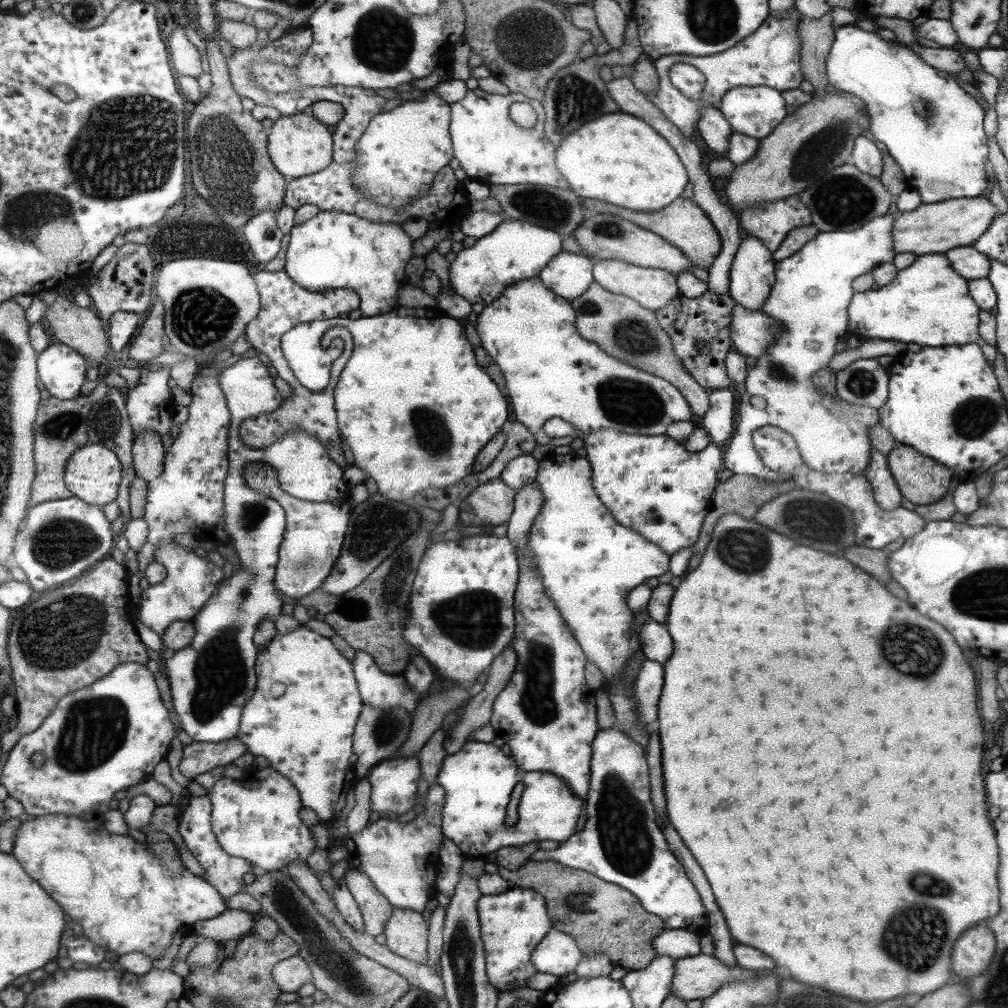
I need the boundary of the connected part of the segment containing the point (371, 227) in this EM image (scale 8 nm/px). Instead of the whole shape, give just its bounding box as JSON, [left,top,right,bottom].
[285,211,414,317]

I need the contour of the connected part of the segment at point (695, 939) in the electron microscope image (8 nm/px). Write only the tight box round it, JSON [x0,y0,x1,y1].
[651,929,702,958]

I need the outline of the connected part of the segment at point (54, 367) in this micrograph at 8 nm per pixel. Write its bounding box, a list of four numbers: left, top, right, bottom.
[39,344,88,400]

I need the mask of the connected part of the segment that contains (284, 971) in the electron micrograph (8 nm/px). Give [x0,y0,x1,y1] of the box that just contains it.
[275,955,313,992]

